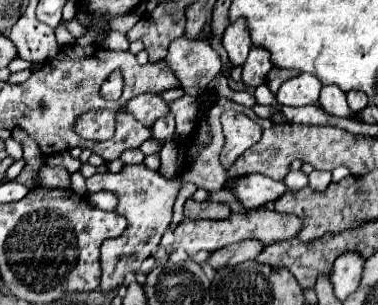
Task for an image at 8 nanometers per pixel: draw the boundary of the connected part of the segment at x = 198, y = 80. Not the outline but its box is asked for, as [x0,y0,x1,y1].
[165,37,221,97]

